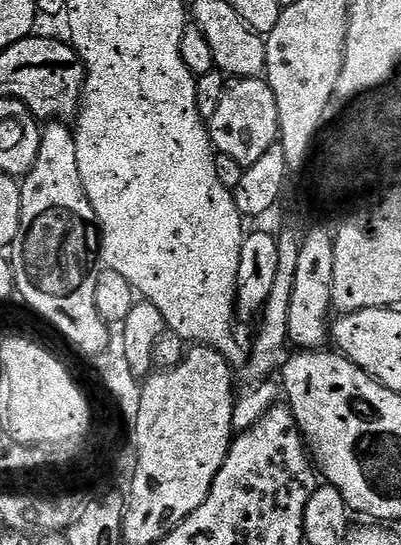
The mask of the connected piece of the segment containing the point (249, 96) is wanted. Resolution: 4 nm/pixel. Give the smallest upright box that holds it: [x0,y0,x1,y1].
[209,77,279,167]

